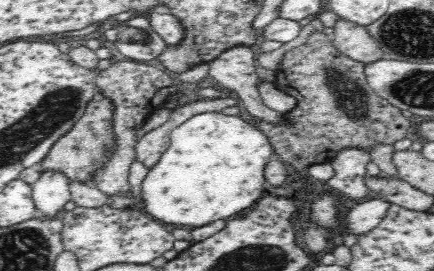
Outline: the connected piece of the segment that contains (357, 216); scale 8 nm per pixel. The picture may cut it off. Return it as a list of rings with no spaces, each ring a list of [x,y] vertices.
[[[369,199],[366,202],[357,203],[344,214],[344,225],[347,226],[348,234],[361,236],[379,226],[389,206],[389,201],[383,199]]]

